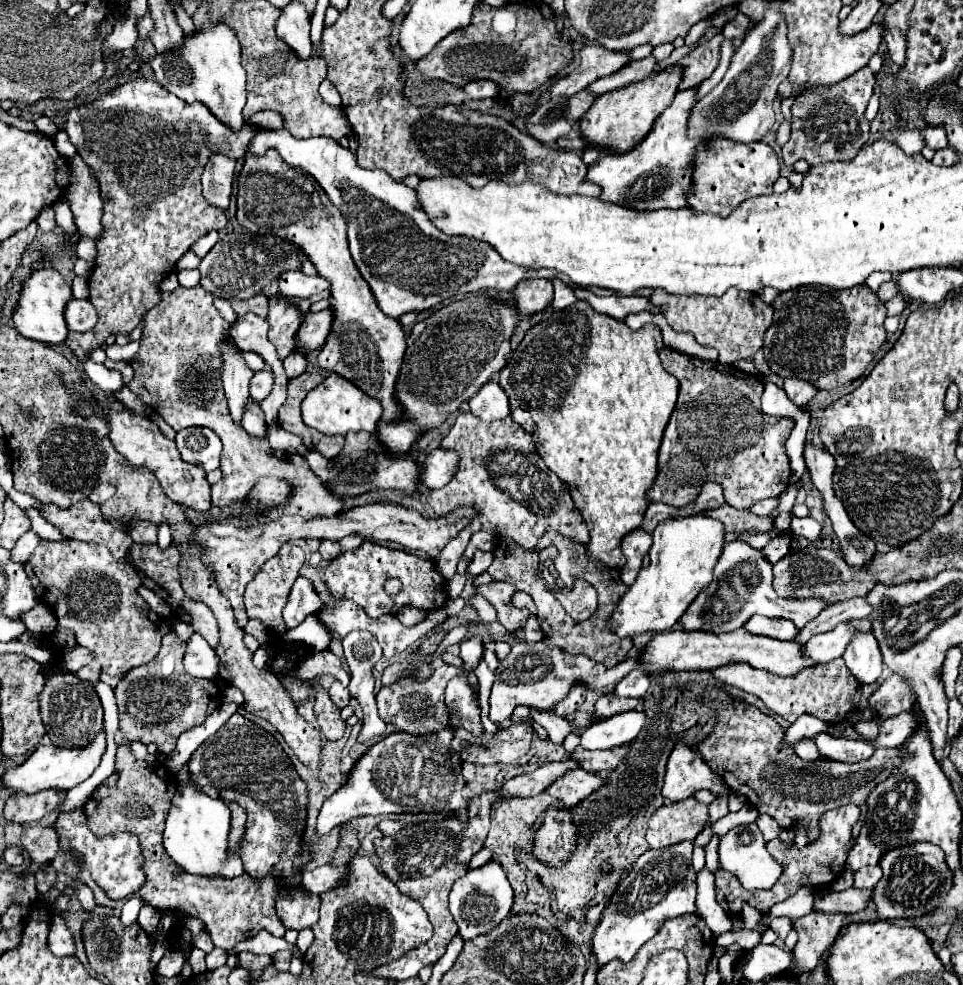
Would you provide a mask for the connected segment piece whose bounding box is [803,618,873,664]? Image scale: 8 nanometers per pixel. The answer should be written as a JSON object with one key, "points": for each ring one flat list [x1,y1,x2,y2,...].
{"points":[[859,618,859,620,851,620,851,622,839,622,833,630,823,632,823,634,815,634,803,648,803,654,813,658,819,664,831,662,835,658,841,658,847,644,851,642,853,634,863,634,863,632,871,632,871,622,869,618]]}

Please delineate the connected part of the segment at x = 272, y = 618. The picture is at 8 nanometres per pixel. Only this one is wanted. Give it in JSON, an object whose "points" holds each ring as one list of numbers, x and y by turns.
{"points":[[285,542,281,546,281,550,273,556,273,560,269,560,261,570,259,574,247,584,247,590,245,590,245,606,247,606,247,614,249,618,259,618,267,630,271,634,277,634,277,632,283,632,287,630,285,624,283,624,283,618,281,618,281,612,285,608,285,602,287,602,287,596,291,592,291,588,299,576,299,570,305,560,305,554,299,546,291,544,291,542]]}

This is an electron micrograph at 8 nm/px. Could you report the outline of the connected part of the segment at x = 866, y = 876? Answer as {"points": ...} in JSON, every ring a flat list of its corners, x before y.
{"points":[[865,866,855,872,855,888,873,888,881,880,879,866]]}

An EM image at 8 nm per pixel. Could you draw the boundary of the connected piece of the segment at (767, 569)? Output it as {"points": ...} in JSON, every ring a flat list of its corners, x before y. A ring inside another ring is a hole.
{"points":[[729,542,721,558,715,566,715,576,705,590,693,600,689,610,683,614,681,622,685,630,705,630,705,632,733,632,737,628,743,628,745,622,755,616,767,616,767,618,787,618,793,620,797,628,803,628,809,620,813,620,823,608,829,604,825,600,807,598,807,600,789,600,777,596,777,592,771,586,771,564,761,556,761,550,753,550,745,542]]}

